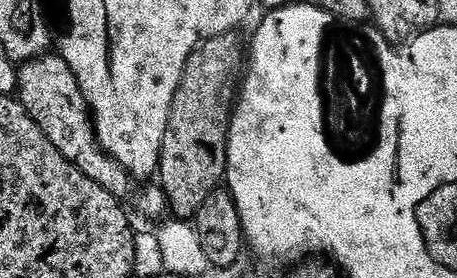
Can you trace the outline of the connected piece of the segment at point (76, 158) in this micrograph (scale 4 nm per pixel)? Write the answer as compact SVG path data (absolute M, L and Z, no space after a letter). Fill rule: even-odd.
M45 54L29 60L18 72L18 99L20 105L28 111L34 120L54 142L54 150L62 154L70 163L75 164L86 178L98 182L110 194L124 198L128 192L130 177L128 171L114 158L110 158L96 142L96 129L88 111L88 103L78 86L78 78L74 78L74 70L66 66L66 62L58 54Z

